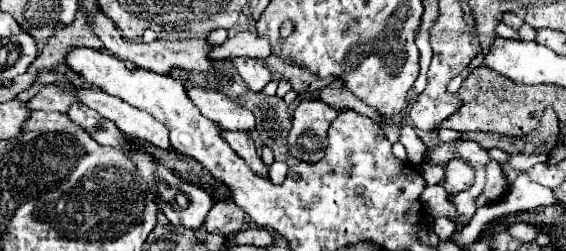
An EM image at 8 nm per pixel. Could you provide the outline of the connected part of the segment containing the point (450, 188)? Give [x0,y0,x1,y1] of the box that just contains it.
[441,160,473,194]

